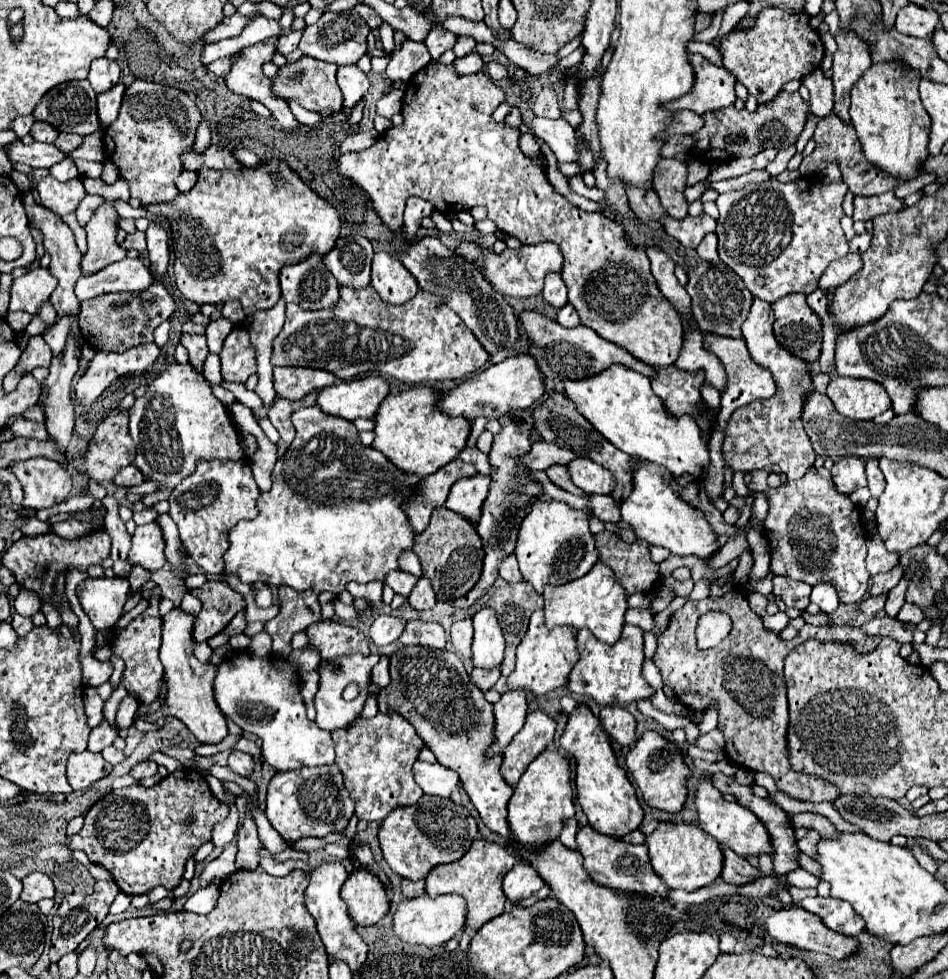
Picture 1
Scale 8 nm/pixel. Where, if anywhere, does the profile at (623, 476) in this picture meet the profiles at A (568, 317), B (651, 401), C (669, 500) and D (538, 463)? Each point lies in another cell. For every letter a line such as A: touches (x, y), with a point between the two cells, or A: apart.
A: apart
B: touches (594, 427)
C: touches (633, 481)
D: touches (561, 446)

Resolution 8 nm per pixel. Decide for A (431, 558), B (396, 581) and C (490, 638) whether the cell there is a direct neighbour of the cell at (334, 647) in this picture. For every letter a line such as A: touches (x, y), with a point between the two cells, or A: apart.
A: apart
B: apart
C: apart

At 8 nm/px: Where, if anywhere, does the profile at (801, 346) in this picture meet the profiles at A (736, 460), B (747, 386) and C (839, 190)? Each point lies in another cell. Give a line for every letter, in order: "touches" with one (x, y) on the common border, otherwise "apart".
A: touches (783, 345)
B: apart
C: touches (787, 295)

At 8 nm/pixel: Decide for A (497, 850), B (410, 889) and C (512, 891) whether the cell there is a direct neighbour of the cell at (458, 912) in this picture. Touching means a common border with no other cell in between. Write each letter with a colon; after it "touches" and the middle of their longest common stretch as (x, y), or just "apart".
A: touches (453, 893)
B: touches (416, 897)
C: apart

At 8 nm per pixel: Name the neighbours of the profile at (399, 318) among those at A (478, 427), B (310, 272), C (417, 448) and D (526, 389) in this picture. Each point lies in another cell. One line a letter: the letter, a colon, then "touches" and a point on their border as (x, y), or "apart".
A: apart
B: touches (315, 309)
C: touches (421, 383)
D: touches (474, 373)

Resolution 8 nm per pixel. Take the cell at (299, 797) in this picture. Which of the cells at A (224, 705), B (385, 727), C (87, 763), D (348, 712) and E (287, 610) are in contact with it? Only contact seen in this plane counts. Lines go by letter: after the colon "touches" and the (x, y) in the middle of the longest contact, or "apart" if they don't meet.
A: touches (306, 766)
B: touches (346, 786)
C: apart
D: apart
E: apart

